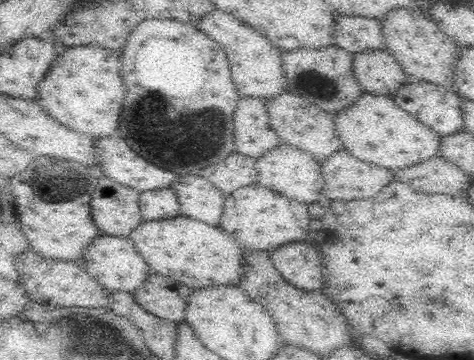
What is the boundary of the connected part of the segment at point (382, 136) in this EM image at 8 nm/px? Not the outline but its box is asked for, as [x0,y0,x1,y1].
[334,92,441,170]

